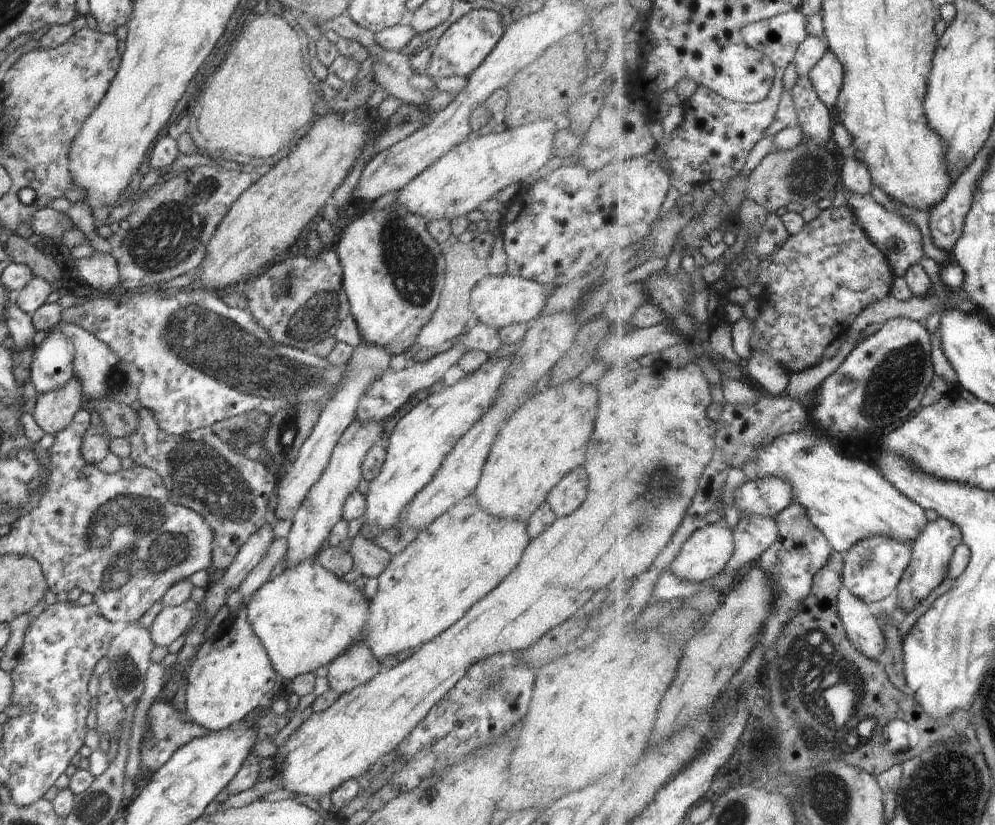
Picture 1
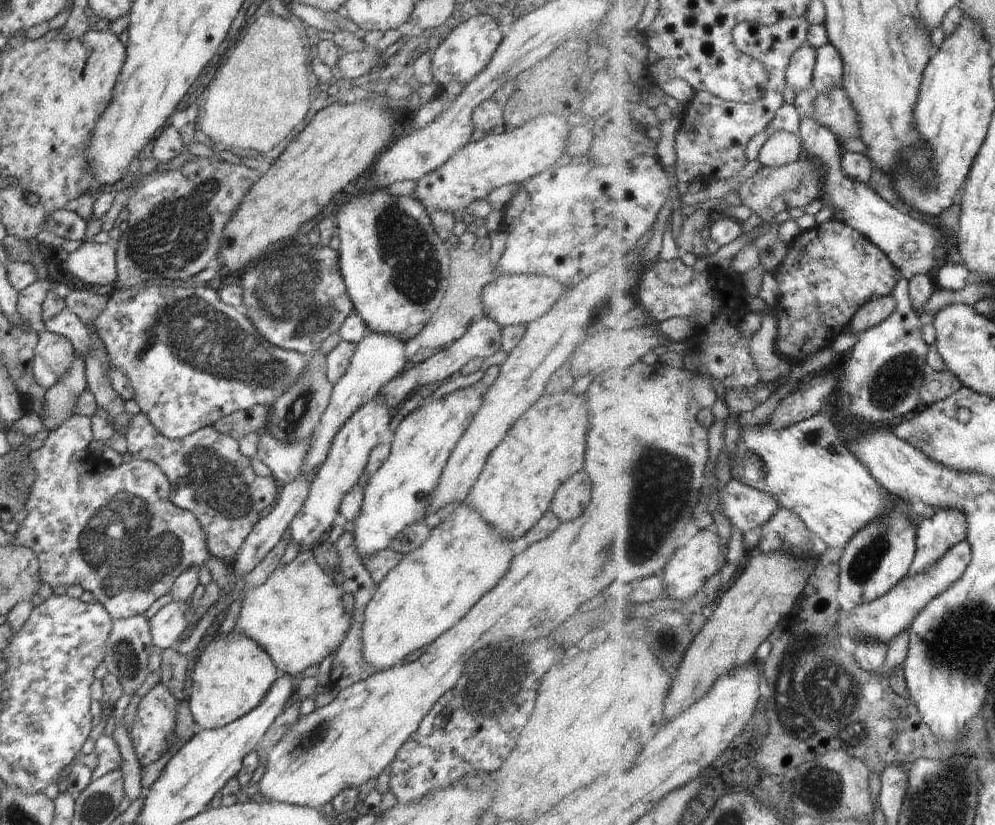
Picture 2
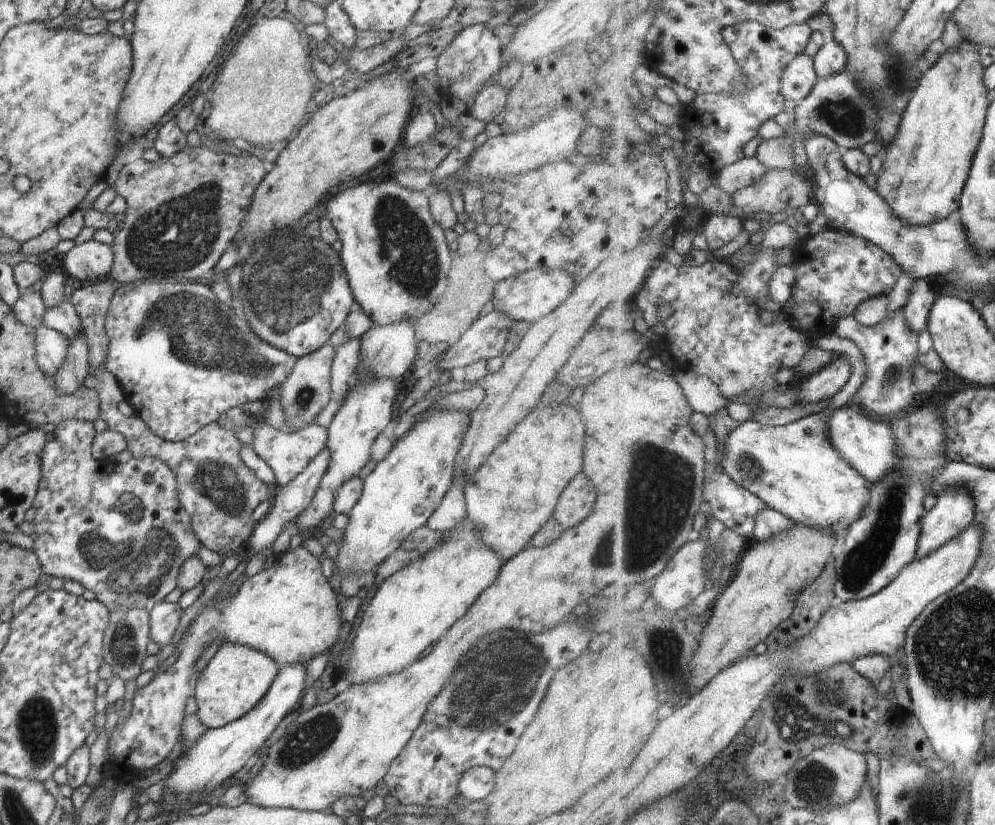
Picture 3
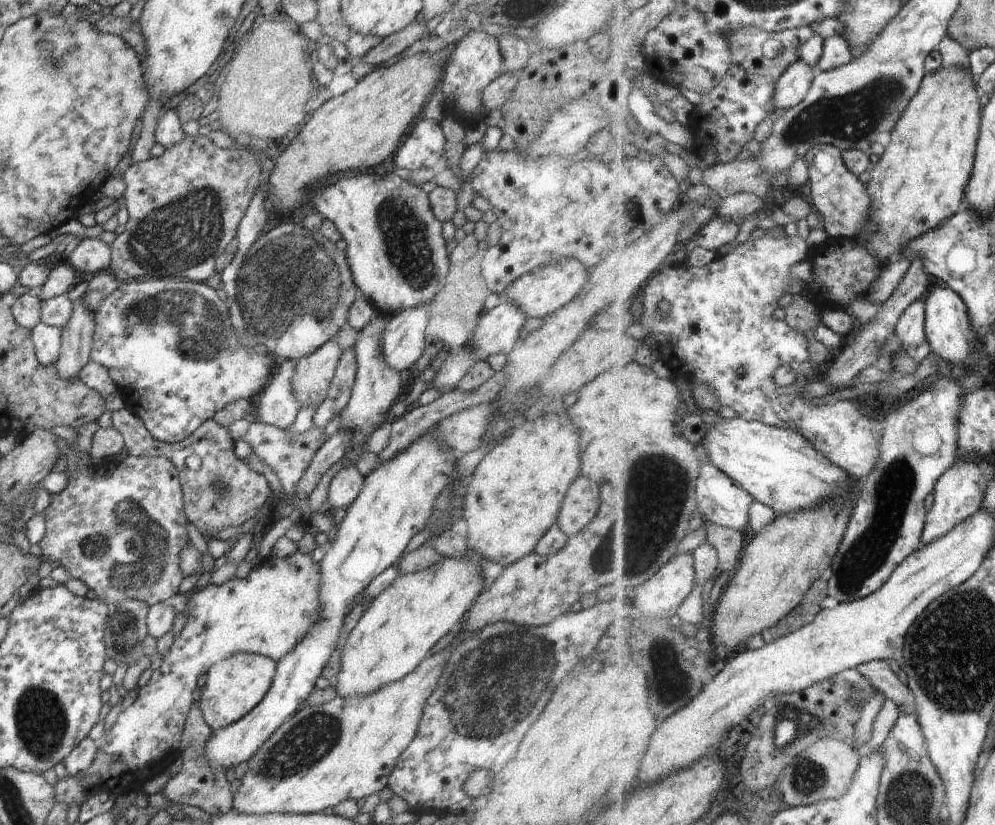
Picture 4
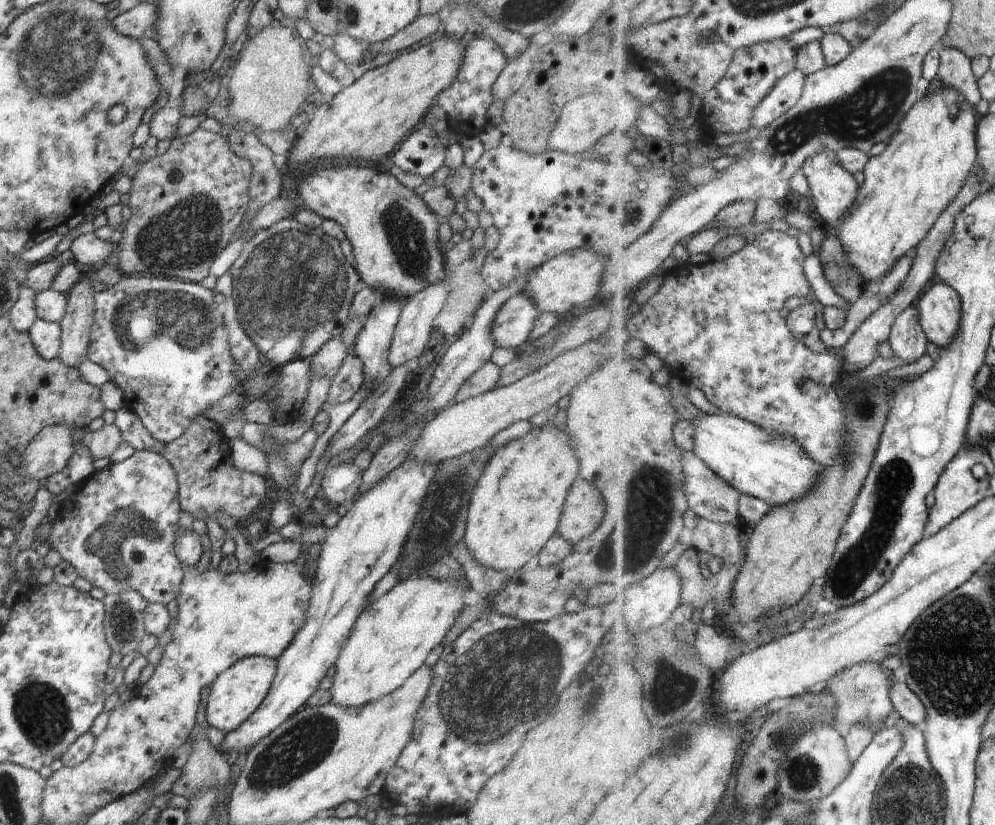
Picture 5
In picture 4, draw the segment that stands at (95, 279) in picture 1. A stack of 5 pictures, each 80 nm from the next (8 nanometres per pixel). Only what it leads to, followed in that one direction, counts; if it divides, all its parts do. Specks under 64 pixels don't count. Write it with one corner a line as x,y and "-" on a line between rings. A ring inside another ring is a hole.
84,237
67,258
67,263
75,272
84,274
108,271
111,263
111,245
96,237

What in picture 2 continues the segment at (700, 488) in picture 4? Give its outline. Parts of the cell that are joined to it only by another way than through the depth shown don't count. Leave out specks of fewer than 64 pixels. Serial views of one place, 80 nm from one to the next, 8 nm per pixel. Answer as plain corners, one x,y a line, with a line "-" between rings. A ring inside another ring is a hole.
730,480
720,496
720,503
731,524
742,534
764,527
780,510
781,502
768,491
761,491
740,480

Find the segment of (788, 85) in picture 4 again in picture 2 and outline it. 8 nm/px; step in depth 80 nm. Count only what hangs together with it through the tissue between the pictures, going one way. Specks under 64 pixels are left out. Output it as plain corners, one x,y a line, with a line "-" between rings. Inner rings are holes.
810,44
804,45
794,53
787,72
787,82
793,86
796,94
813,85
818,55
817,48

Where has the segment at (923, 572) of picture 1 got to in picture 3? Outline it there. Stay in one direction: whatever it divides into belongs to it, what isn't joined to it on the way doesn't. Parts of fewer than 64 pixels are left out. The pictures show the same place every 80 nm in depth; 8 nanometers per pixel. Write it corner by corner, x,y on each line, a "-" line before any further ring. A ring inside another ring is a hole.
967,489
939,495
937,502
923,522
920,561
966,533
975,524
976,503

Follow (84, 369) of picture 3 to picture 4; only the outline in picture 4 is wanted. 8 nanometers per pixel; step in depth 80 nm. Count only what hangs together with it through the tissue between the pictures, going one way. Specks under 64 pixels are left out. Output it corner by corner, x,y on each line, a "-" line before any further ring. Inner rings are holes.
83,297
74,301
72,318
62,329
61,349
54,366
64,381
76,379
85,364
91,361
94,316
84,304

